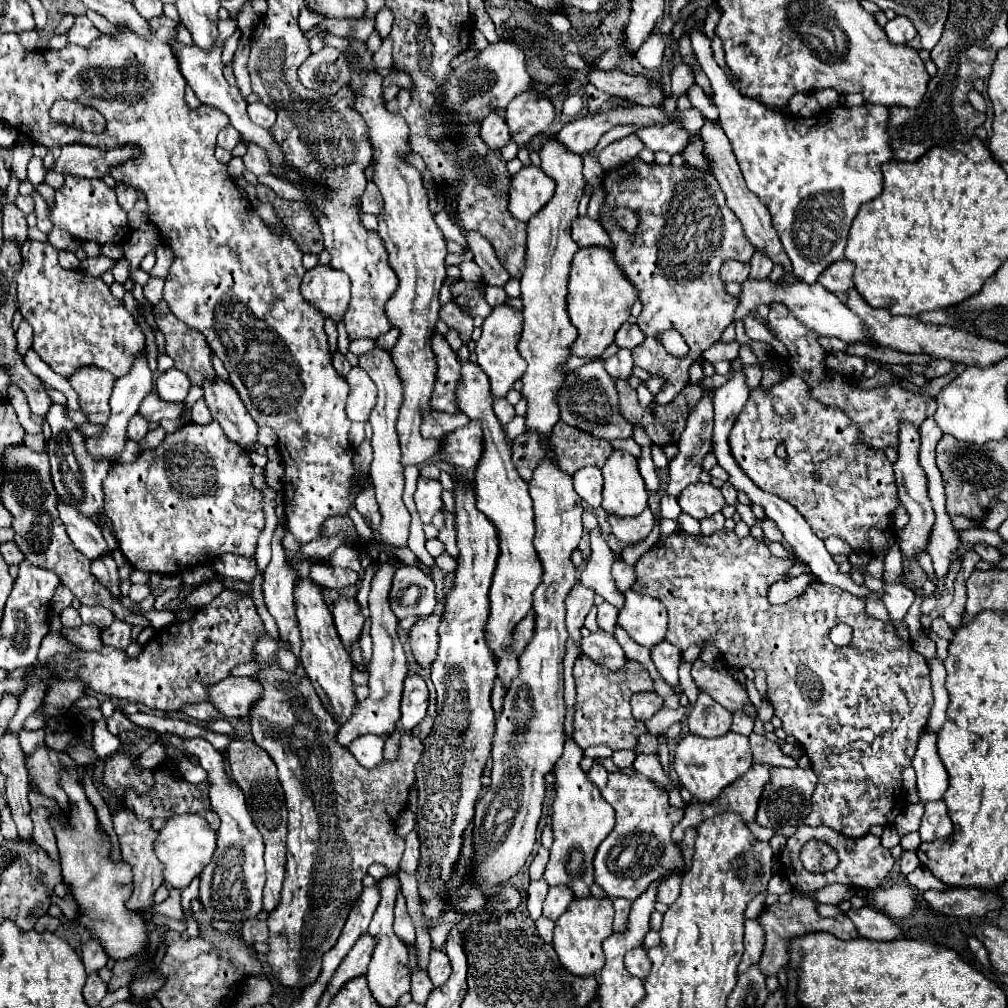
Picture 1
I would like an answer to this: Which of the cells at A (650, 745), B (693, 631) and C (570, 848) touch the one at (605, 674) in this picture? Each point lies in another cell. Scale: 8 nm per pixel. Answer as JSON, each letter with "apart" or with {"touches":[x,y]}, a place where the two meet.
{"A":{"touches":[638,739]},"B":"apart","C":{"touches":[576,743]}}

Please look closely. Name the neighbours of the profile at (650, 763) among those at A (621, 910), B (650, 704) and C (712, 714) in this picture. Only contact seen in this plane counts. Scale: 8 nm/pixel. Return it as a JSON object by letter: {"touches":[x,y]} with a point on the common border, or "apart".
{"A":"apart","B":"apart","C":"apart"}

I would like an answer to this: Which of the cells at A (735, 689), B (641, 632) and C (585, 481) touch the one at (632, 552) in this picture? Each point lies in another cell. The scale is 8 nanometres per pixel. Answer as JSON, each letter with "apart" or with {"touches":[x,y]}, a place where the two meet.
{"A":"apart","B":"apart","C":"apart"}

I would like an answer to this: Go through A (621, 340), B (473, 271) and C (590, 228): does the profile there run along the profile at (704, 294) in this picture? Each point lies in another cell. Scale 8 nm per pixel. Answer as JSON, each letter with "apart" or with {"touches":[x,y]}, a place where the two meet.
{"A":{"touches":[642,333]},"B":"apart","C":{"touches":[606,231]}}

